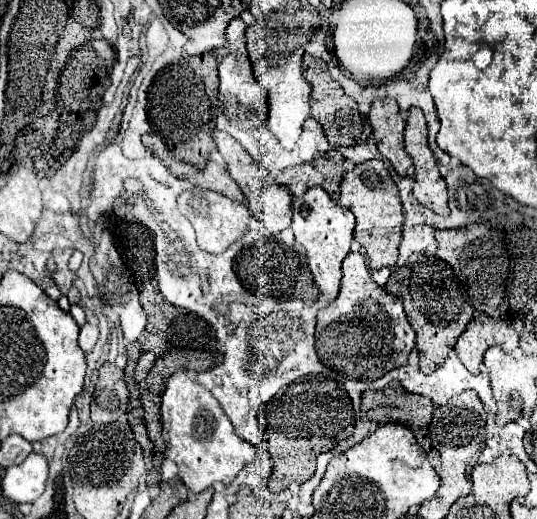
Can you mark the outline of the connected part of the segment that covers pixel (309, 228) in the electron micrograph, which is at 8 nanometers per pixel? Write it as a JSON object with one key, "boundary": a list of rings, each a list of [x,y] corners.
{"boundary":[[[312,187],[302,197],[296,197],[292,201],[292,231],[296,237],[296,243],[300,243],[306,249],[308,267],[312,273],[314,283],[318,285],[324,303],[332,303],[338,297],[340,289],[340,265],[344,257],[350,251],[350,243],[354,239],[354,215],[348,209],[342,209],[336,205],[330,195],[322,187]]]}

